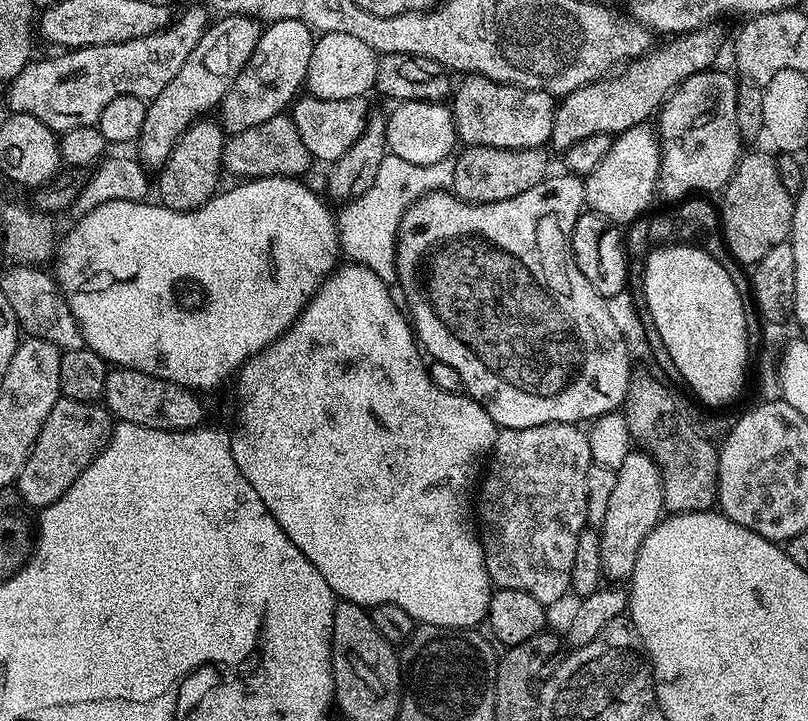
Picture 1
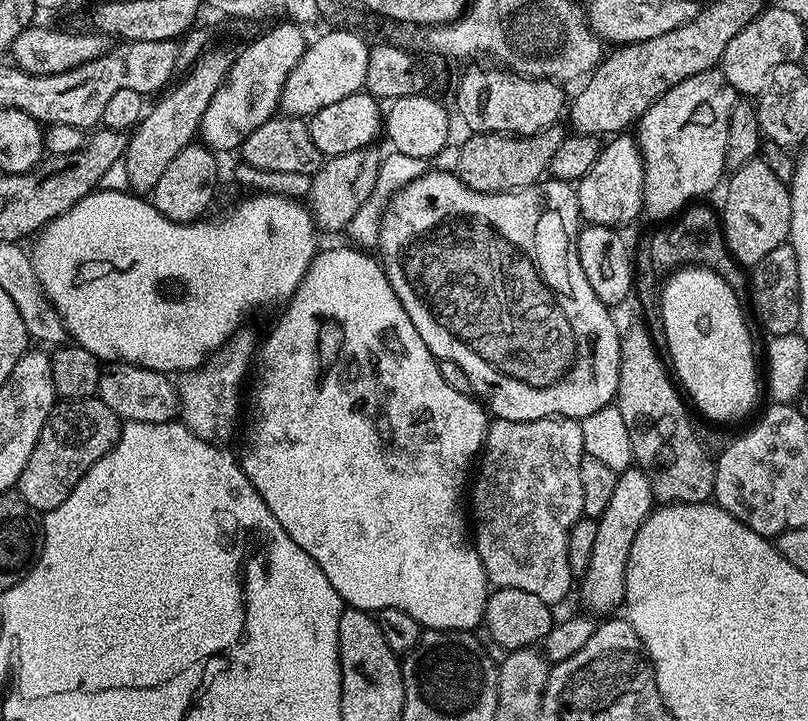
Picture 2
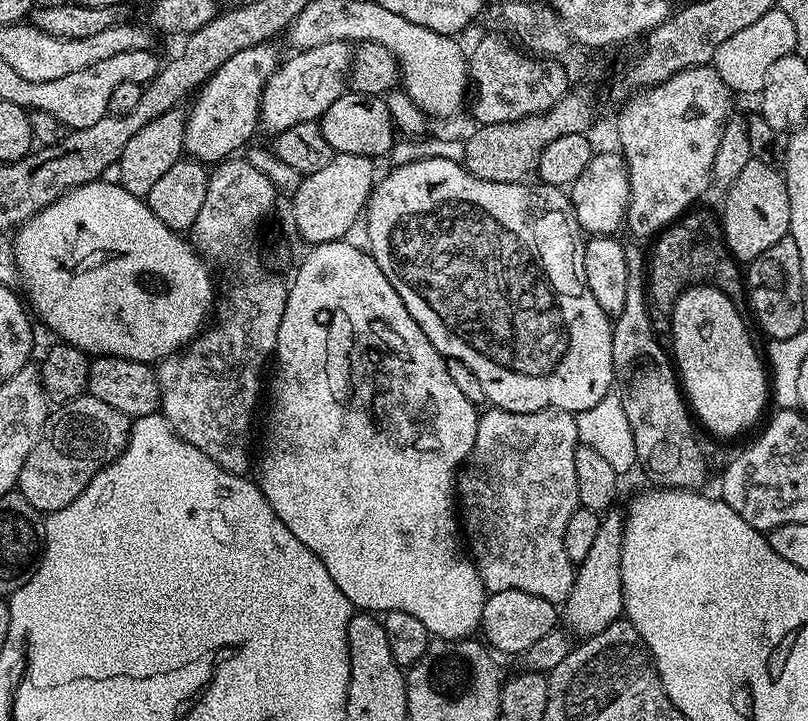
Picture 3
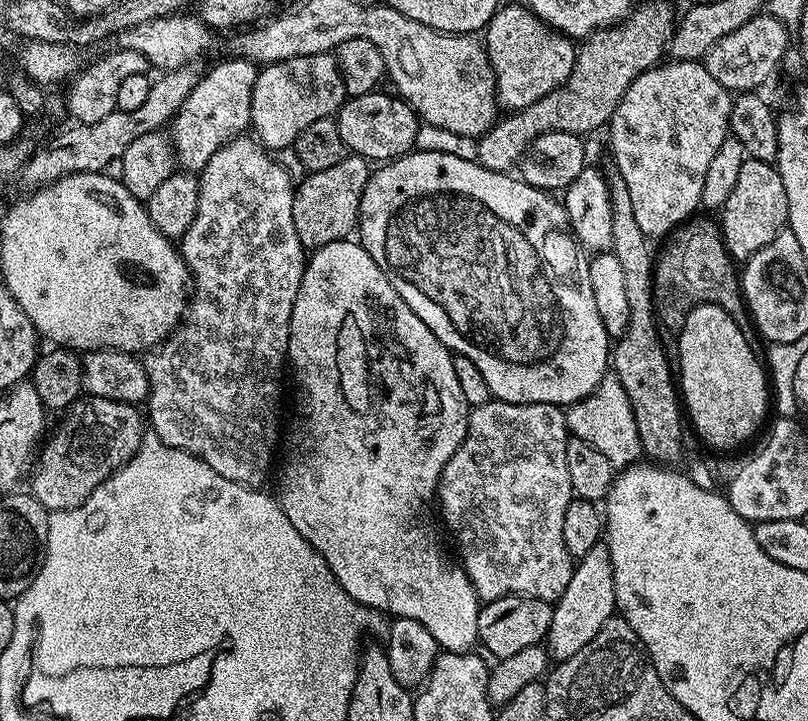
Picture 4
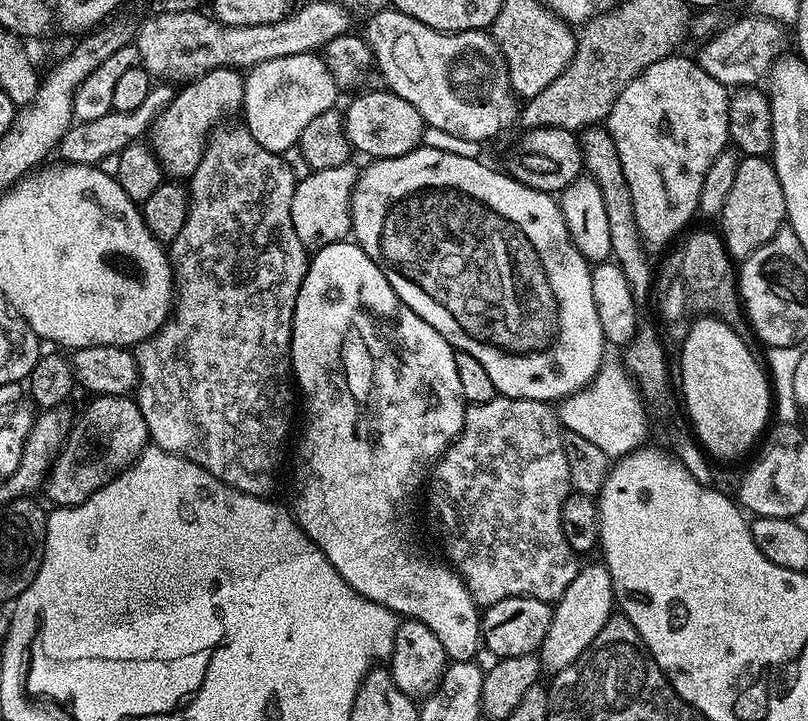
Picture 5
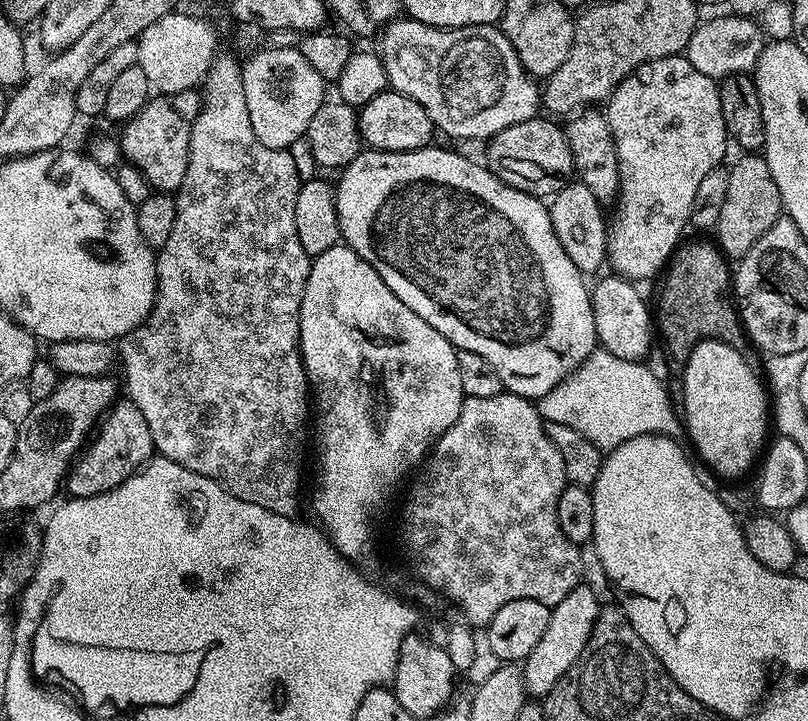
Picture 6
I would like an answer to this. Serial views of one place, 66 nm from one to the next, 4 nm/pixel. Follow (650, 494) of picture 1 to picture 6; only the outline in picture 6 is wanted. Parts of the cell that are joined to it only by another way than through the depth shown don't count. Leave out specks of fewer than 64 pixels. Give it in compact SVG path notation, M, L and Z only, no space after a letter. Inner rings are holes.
M578 586L562 598L562 602L551 605L550 623L546 626L538 646L530 650L530 654L522 661L524 669L524 691L529 697L543 698L554 690L554 686L578 662L578 654L586 646L590 634L594 630L594 622L598 618L602 601L585 586ZM537 696L537 697L536 697Z

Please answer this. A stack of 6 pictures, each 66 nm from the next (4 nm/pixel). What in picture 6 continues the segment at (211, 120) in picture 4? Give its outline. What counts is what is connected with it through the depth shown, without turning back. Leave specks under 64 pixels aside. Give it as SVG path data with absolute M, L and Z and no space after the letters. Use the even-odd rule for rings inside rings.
M196 90L174 92L171 93L170 98L167 95L160 94L155 98L149 99L144 109L123 125L124 133L118 136L120 149L123 152L123 159L127 161L127 163L133 164L148 180L148 183L152 185L155 191L172 194L182 186L182 178L186 178L192 121L195 120L201 107L202 96L201 93Z

